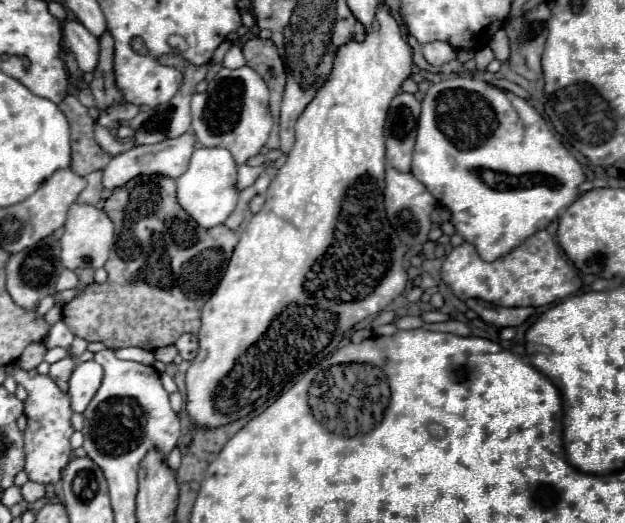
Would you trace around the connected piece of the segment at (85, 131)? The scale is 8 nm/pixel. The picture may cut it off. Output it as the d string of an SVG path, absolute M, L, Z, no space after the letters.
M68 94L58 106L70 122L72 170L80 176L94 170L104 170L104 166L110 162L110 154L106 154L94 140L94 120L90 118L88 108L82 106L74 94Z

